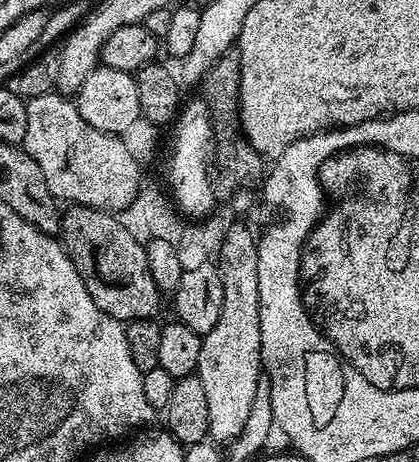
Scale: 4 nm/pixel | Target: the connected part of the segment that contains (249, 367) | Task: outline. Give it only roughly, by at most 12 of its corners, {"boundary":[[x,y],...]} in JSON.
{"boundary":[[232,224],[222,315],[195,376],[211,440],[246,427],[262,387],[258,237]]}

